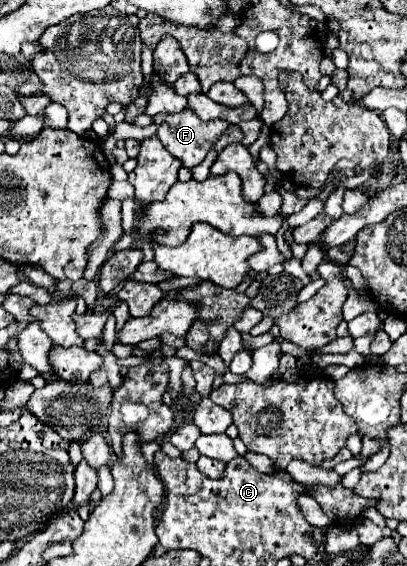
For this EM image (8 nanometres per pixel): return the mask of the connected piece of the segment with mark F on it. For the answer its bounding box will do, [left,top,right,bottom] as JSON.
[157,109,227,167]

